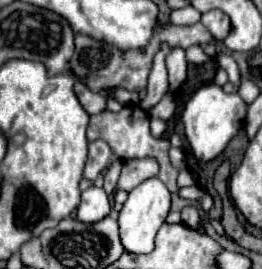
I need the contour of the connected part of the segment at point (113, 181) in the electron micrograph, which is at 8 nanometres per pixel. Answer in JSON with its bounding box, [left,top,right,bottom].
[104,156,122,200]

